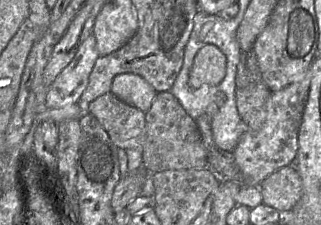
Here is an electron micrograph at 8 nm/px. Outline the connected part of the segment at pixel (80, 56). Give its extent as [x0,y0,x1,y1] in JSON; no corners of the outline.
[45,34,99,108]

